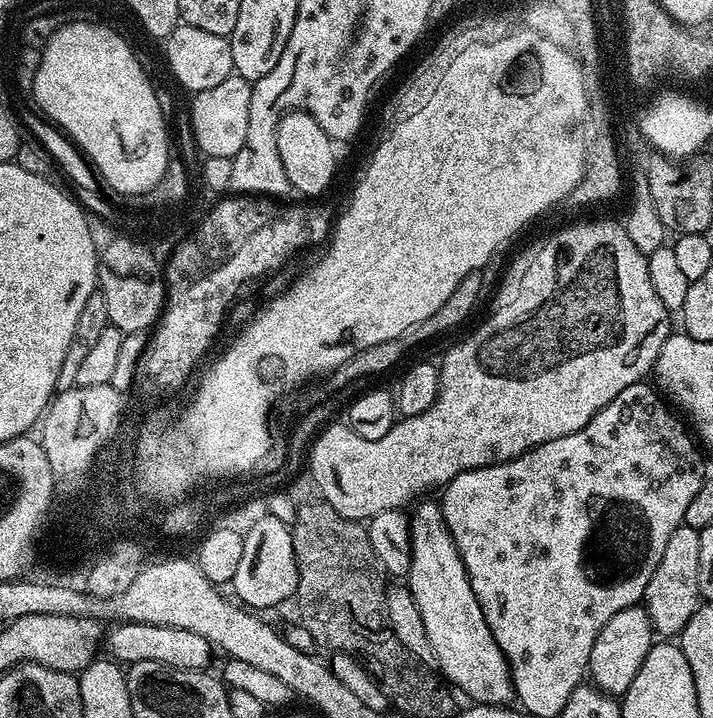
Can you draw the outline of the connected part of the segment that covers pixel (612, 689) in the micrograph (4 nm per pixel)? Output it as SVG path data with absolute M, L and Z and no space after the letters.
M644 607L627 608L614 614L614 618L610 618L606 626L602 626L598 638L594 638L594 650L590 650L587 671L591 683L607 692L609 696L623 697L630 682L634 682L634 674L638 674L638 666L642 666L653 643L654 629L648 617L648 611Z

